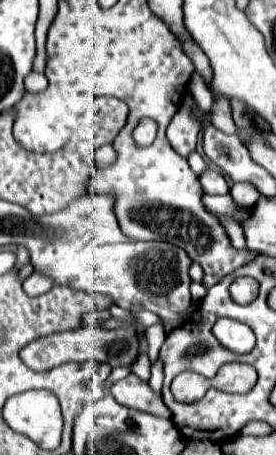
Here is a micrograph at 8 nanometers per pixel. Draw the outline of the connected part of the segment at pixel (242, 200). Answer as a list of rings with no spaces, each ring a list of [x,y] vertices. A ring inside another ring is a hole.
[[[247,181],[243,183],[235,183],[231,187],[231,197],[241,205],[241,207],[252,207],[260,197],[257,189]]]

